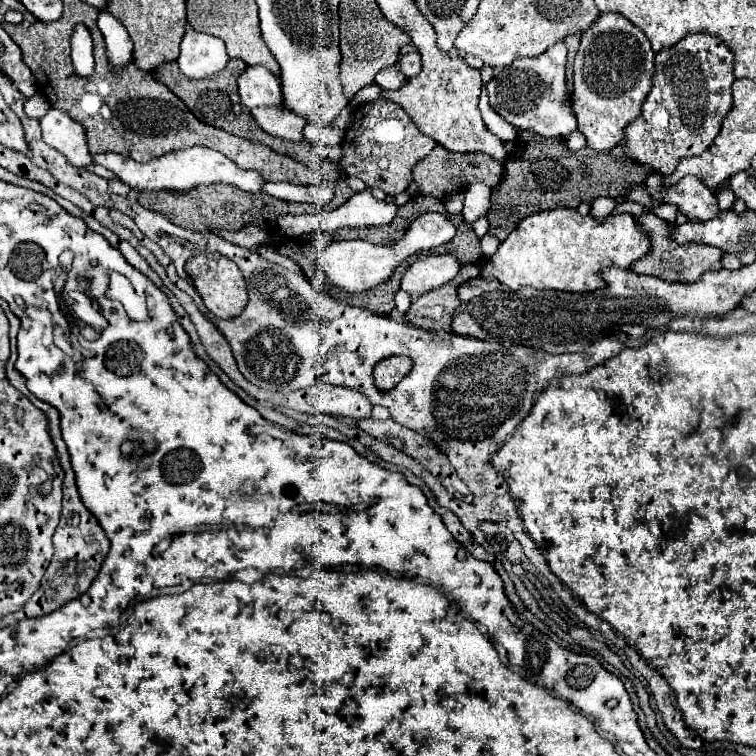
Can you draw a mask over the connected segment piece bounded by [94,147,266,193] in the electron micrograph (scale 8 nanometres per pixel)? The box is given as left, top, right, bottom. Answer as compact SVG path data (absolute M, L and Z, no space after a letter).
M192 147L192 149L184 149L184 151L172 151L166 153L162 157L156 157L148 163L136 163L124 155L118 153L100 153L94 155L94 161L110 171L114 171L118 175L120 181L128 183L132 189L138 191L162 191L162 189L174 189L174 191L188 191L196 185L210 185L210 183L230 183L236 185L244 191L250 193L258 193L262 189L262 185L266 183L266 179L256 173L254 169L238 169L228 157L224 157L222 153L208 149L208 147Z

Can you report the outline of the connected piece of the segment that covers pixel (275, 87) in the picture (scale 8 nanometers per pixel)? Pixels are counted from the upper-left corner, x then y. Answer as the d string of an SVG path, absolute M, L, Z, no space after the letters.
M248 67L238 77L238 93L246 107L282 103L280 81L264 67Z

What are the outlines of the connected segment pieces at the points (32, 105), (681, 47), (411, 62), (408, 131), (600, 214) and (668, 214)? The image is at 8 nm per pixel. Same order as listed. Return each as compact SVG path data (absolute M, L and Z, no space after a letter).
M36 93L34 97L26 99L26 103L24 103L26 115L28 115L28 117L34 117L34 119L40 119L42 113L46 113L48 107L50 107L50 103L48 103L48 99L46 99L42 93Z
M688 33L676 45L656 53L652 89L642 103L642 113L624 131L628 159L660 175L674 173L684 157L704 153L720 133L724 115L732 109L734 53L712 33Z
M412 51L412 53L402 55L398 59L398 67L404 73L404 77L408 77L408 79L410 77L416 77L420 73L420 69L422 69L422 65L420 65L420 53L418 51Z
M376 99L374 103L364 103L356 107L356 121L354 125L346 131L344 141L342 141L342 159L340 165L344 169L346 175L350 177L358 177L362 179L368 187L378 187L382 191L386 191L388 195L398 195L404 193L406 187L412 183L412 169L418 161L422 161L424 157L428 157L428 153L434 149L434 141L426 135L422 135L418 131L418 127L412 123L412 119L404 113L402 107L398 107L392 101L384 101L384 99Z
M598 197L598 199L592 203L590 215L596 217L596 221L602 221L602 219L606 219L606 217L612 213L612 209L614 209L616 205L618 205L616 199L610 199L610 197Z
M662 203L662 205L656 205L654 209L652 209L652 213L654 215L658 215L658 217L662 217L664 221L667 222L675 222L677 207L672 204Z

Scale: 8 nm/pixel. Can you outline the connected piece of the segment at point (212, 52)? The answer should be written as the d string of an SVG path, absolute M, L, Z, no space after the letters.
M186 29L180 45L180 71L188 79L204 79L224 69L228 63L226 45L222 39Z

